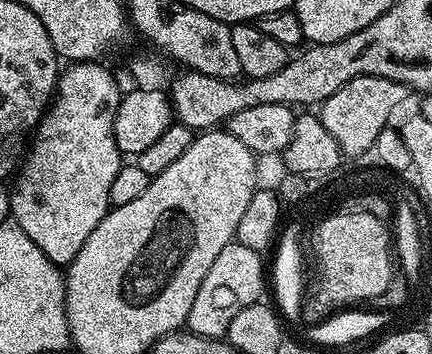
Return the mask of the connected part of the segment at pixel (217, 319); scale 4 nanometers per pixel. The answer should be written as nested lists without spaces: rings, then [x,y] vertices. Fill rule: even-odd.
[[[232,240],[221,253],[209,272],[205,272],[205,280],[201,280],[201,288],[197,288],[197,296],[193,300],[193,308],[189,308],[189,316],[185,323],[186,329],[192,334],[200,334],[206,338],[223,338],[229,324],[241,308],[249,308],[254,302],[260,301],[265,284],[264,255],[253,248],[245,248],[245,244]]]

